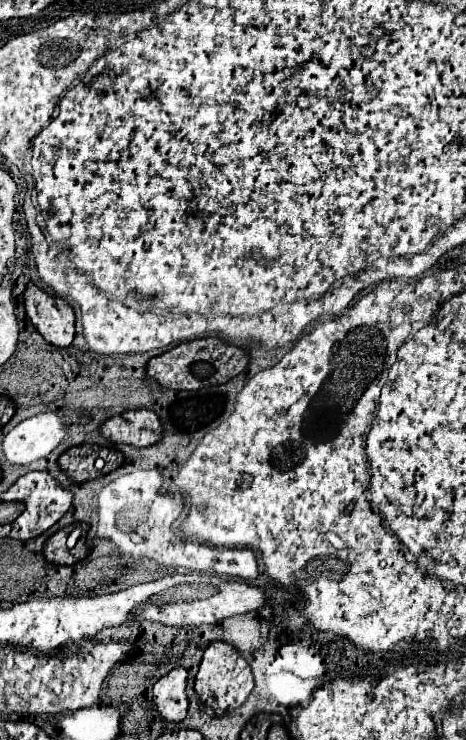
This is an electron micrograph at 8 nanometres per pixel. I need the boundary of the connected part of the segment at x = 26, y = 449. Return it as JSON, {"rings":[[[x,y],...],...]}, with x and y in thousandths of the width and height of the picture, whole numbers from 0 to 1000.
{"rings":[[[90,557],[9,589],[9,614],[26,627],[64,627],[103,616],[142,589],[146,573],[120,557]]]}

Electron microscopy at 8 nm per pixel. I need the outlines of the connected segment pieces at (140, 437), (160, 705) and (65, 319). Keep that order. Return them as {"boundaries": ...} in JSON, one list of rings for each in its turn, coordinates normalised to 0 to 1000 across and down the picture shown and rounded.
{"boundaries":[[[[275,554],[227,568],[215,584],[240,597],[279,603],[326,603],[348,595],[348,570],[326,554]]],[[[378,903],[330,924],[330,951],[352,973],[386,976],[399,970],[403,959],[399,916],[403,916],[399,903]]],[[[60,384],[52,395],[52,414],[69,438],[107,465],[129,470],[155,465],[163,451],[163,427],[133,403],[99,397],[77,384]]]]}

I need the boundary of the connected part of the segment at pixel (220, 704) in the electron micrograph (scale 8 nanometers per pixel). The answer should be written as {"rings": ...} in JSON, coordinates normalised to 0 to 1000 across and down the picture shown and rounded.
{"rings":[[[472,865],[455,868],[438,881],[438,889],[433,889],[433,897],[421,914],[421,935],[429,935],[429,946],[442,954],[459,957],[468,968],[476,968],[519,954],[532,938],[541,935],[541,930],[545,930],[545,916],[519,884],[489,868],[472,868]]]}

